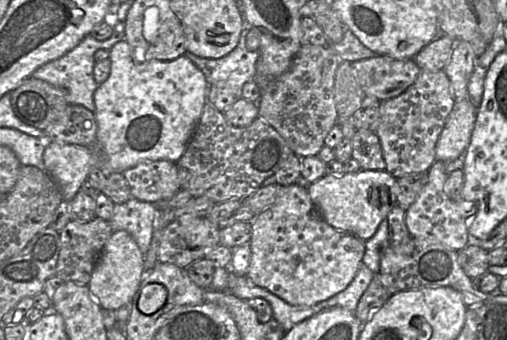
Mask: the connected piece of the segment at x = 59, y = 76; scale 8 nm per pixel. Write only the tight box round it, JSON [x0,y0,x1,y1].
[32,21,125,114]

